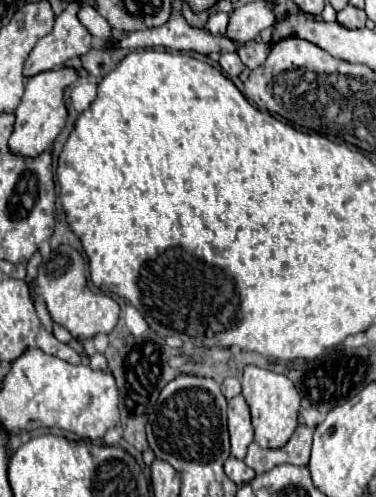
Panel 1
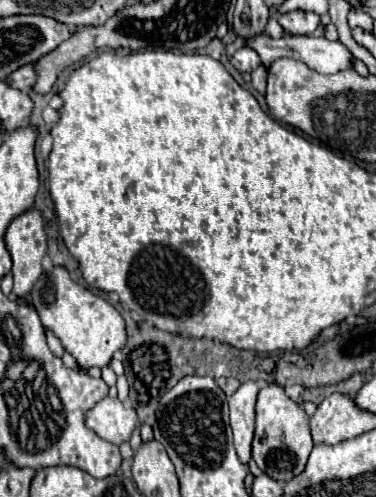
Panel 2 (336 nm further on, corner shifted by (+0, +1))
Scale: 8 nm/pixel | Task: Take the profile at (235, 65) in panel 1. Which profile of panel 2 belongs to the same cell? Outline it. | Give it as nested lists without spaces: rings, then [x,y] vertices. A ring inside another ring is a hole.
[[[244,46],[244,48],[240,48],[240,50],[234,52],[234,56],[230,58],[230,64],[238,72],[252,72],[260,64],[260,58],[258,58],[258,54],[252,48]]]

